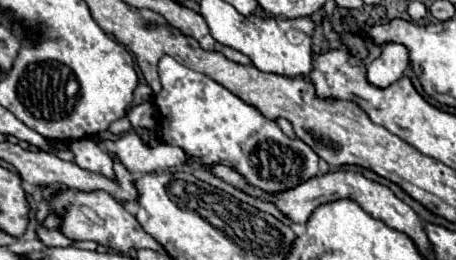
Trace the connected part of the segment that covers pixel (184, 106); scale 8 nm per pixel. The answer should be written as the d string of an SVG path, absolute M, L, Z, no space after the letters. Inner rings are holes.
M172 56L160 58L158 78L162 90L152 102L160 110L158 126L162 128L162 140L178 144L202 166L214 162L226 164L242 172L262 192L280 192L282 188L290 188L290 184L300 184L318 174L320 158L308 144L298 138L290 140L274 120L264 118L256 108L242 102L212 78L182 66Z

